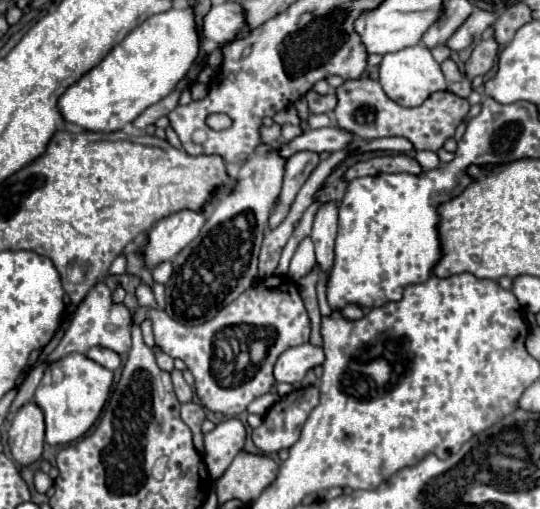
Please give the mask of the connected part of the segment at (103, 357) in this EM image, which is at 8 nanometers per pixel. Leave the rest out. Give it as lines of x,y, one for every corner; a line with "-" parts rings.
92,348
92,350
86,352
86,356
90,360
94,360
94,362
98,362
100,366
112,370
112,372
120,366
120,356
116,352
112,352
112,350
108,350
108,348

